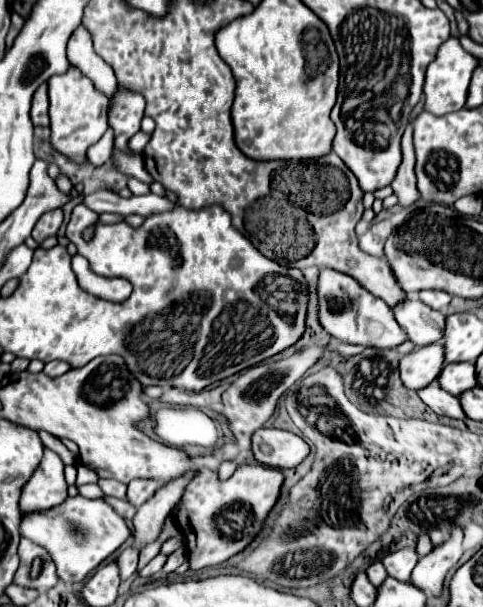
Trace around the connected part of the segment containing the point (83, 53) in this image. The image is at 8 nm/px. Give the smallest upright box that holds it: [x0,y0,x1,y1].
[67,25,117,107]

